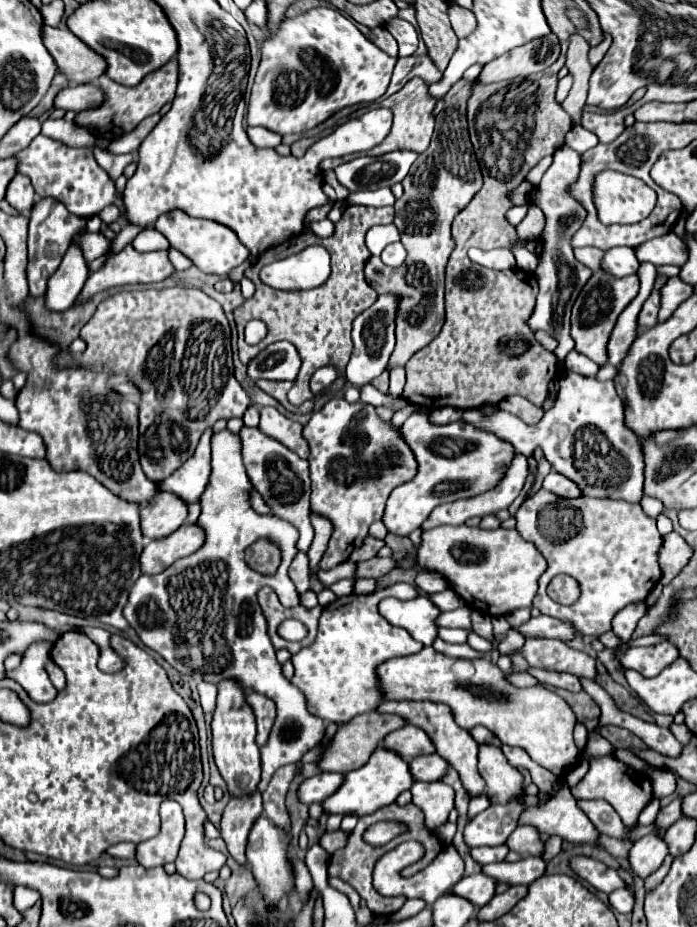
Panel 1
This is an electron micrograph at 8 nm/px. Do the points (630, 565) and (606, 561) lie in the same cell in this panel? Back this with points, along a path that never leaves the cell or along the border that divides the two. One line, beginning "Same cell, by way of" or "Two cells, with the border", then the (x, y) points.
Same cell, by way of (615, 568)

